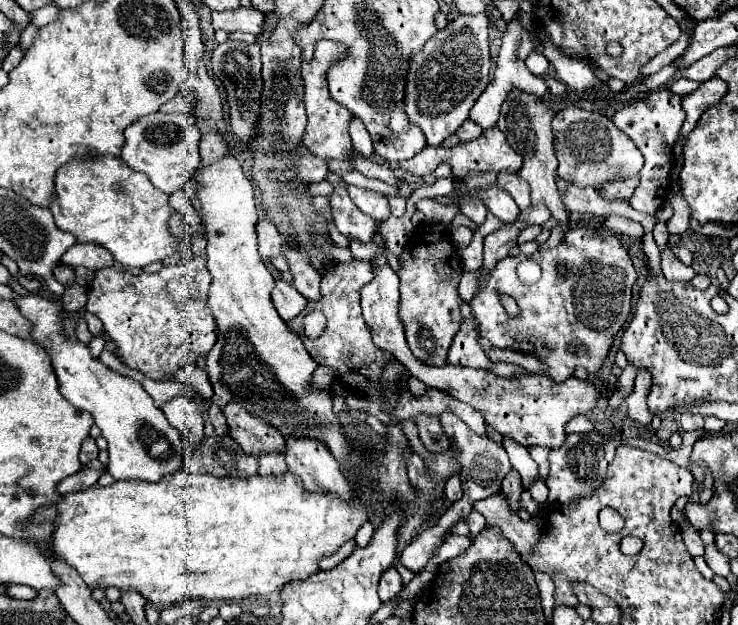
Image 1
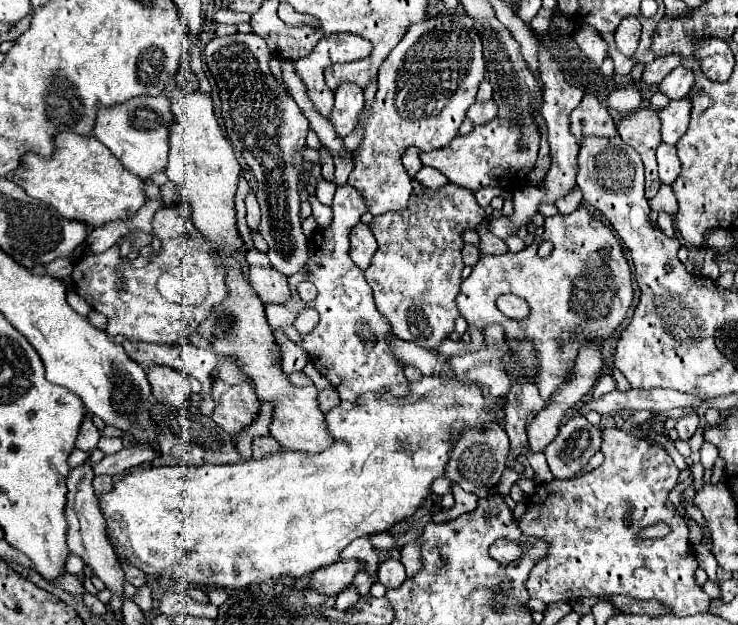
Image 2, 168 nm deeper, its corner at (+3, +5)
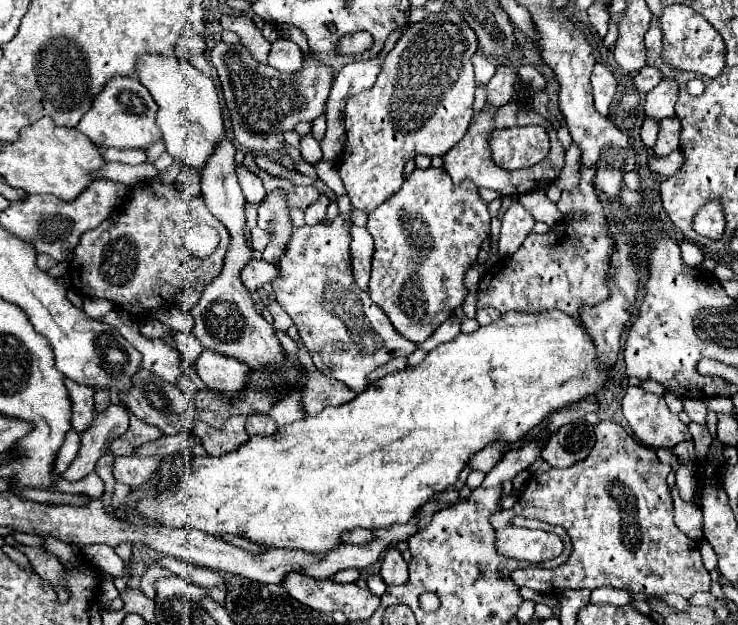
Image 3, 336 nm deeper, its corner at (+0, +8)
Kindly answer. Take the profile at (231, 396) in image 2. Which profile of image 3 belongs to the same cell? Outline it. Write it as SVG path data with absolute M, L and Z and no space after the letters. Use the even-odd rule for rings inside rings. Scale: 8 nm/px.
M204 349L196 361L196 371L206 383L206 387L216 389L226 399L232 399L238 397L242 391L248 365L234 357L226 357L222 353Z

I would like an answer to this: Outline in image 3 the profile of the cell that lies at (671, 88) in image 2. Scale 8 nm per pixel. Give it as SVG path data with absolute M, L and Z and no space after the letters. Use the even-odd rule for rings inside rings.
M660 81L644 99L644 115L658 123L666 117L672 117L676 99L678 99L676 81Z

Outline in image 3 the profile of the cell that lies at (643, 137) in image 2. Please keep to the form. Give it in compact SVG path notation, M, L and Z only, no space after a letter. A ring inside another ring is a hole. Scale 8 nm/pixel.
M680 149L673 151L669 156L664 157L664 159L656 159L652 153L648 155L648 167L650 171L654 173L660 173L660 175L674 175L676 171L680 171L680 167L684 165L684 156Z

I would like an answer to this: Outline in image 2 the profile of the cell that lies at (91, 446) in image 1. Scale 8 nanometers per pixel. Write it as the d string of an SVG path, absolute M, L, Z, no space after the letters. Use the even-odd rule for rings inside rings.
M87 412L85 420L83 420L83 424L81 424L81 430L79 430L79 438L77 438L77 442L75 442L75 448L83 450L83 452L91 452L93 448L97 448L99 438L101 438L101 434L99 434L99 430L93 426L91 414Z

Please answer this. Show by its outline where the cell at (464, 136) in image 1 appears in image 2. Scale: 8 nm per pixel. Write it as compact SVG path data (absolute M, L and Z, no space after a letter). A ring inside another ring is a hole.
M487 102L485 106L473 104L473 106L467 110L467 120L471 120L473 126L487 124L487 122L491 122L495 116L497 116L497 104L495 104L495 102Z

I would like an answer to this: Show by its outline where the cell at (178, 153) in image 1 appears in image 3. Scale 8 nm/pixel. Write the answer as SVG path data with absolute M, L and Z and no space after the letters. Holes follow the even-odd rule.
M116 75L94 97L88 115L80 119L76 129L100 147L146 149L150 143L160 139L160 129L156 127L156 101L138 79Z

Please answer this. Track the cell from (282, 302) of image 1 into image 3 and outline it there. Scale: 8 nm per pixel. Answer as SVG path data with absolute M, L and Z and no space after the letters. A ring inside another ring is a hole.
M250 259L244 269L240 271L240 279L248 291L256 291L264 283L272 281L278 275L276 265L264 261L264 259Z

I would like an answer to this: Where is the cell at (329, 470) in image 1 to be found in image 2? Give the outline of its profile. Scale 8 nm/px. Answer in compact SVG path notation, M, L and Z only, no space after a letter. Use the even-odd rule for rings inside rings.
M239 260L239 266L233 266L233 274L227 276L227 298L213 310L209 322L201 326L201 336L213 346L219 356L233 356L241 368L255 380L255 392L261 400L273 400L275 412L271 422L271 436L285 448L293 452L319 454L333 444L333 436L327 430L325 412L319 408L319 392L315 386L295 388L289 384L287 374L277 366L279 360L273 354L273 332L265 322L263 302L257 298L255 290L245 282L247 262Z

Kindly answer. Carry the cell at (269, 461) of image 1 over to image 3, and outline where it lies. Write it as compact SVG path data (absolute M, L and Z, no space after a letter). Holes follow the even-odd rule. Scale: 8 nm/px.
M250 415L246 419L246 431L248 435L272 435L276 431L276 423L268 415Z

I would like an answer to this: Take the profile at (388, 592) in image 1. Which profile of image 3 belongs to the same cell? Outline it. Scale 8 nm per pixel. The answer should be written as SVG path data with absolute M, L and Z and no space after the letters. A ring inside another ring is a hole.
M390 547L382 559L380 577L386 585L404 585L408 581L408 563L402 559L396 547Z

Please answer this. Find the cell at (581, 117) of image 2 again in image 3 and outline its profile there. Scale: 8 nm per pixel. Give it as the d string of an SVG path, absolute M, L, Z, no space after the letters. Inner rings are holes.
M596 63L594 65L594 71L592 71L592 89L594 89L594 105L596 105L596 111L602 113L604 117L608 115L608 109L610 109L610 103L614 99L614 93L616 93L616 79L614 75L608 71L606 65L602 63Z

